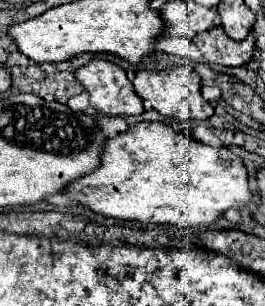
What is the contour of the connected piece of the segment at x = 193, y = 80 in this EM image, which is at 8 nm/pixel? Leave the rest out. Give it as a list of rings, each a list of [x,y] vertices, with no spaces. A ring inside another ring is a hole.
[[[178,65],[178,67],[168,69],[168,71],[142,69],[142,71],[136,73],[132,83],[134,83],[136,93],[144,101],[150,101],[152,109],[156,109],[160,115],[166,115],[171,119],[182,119],[182,121],[190,121],[190,119],[202,121],[202,119],[212,117],[212,113],[214,113],[212,105],[202,99],[202,95],[200,95],[200,75],[190,65]]]

